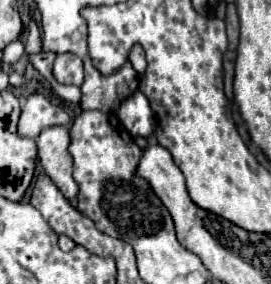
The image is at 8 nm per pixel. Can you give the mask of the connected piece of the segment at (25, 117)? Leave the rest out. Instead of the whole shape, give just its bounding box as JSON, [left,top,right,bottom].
[19,94,69,138]

